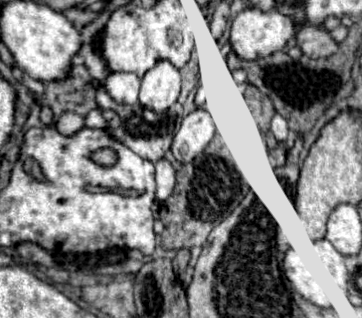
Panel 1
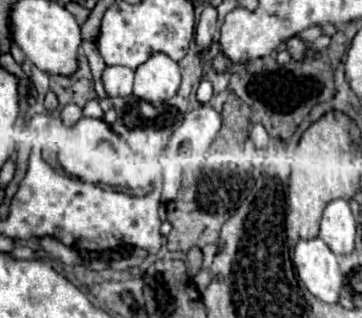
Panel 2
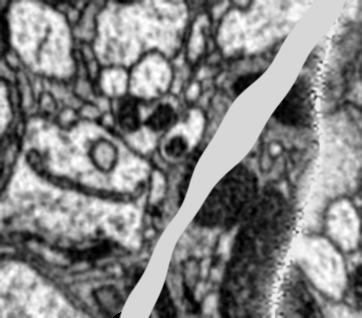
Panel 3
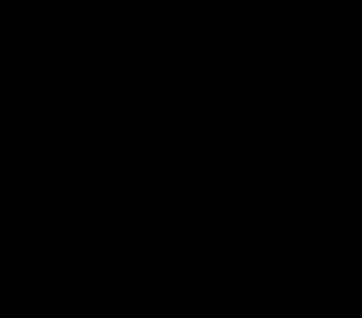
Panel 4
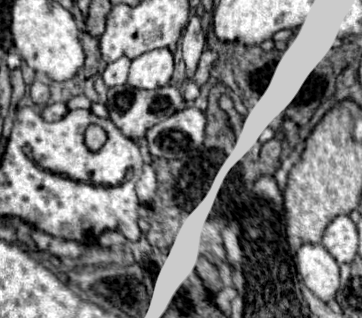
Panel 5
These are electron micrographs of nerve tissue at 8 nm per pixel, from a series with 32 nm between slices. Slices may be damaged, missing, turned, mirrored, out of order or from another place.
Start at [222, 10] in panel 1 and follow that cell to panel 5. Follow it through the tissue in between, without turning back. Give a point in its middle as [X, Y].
[194, 42]

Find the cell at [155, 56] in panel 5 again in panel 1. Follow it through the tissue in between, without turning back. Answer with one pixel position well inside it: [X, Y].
[161, 87]

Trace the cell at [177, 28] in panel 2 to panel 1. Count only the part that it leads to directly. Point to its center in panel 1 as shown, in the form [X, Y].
[138, 39]

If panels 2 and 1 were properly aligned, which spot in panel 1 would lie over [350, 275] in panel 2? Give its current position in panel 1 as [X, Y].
[354, 272]

